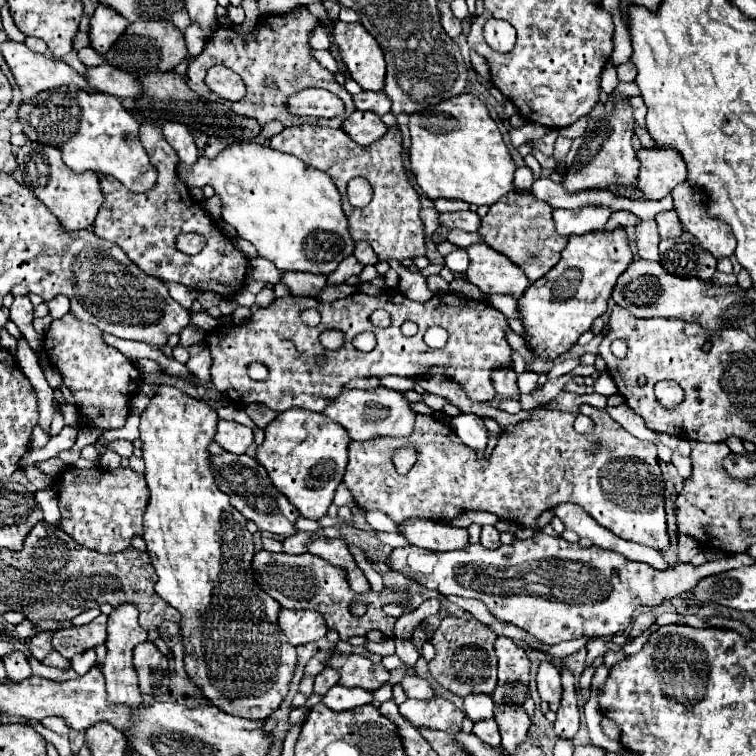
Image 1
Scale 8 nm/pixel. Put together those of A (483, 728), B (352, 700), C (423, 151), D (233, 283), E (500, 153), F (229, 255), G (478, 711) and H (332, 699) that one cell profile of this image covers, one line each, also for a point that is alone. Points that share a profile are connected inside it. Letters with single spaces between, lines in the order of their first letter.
A
B H
C E
D F
G

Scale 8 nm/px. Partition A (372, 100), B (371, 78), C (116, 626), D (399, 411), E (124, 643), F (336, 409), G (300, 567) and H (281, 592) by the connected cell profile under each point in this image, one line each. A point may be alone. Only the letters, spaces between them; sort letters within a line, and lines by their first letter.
A
B
C E
D F
G H

